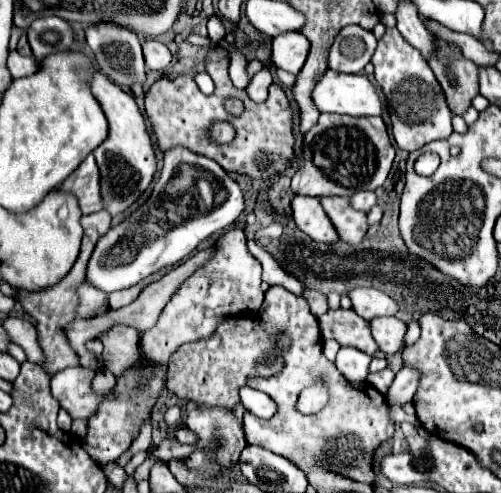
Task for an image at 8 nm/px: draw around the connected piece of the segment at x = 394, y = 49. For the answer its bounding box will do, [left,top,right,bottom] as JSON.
[372,28,452,152]

